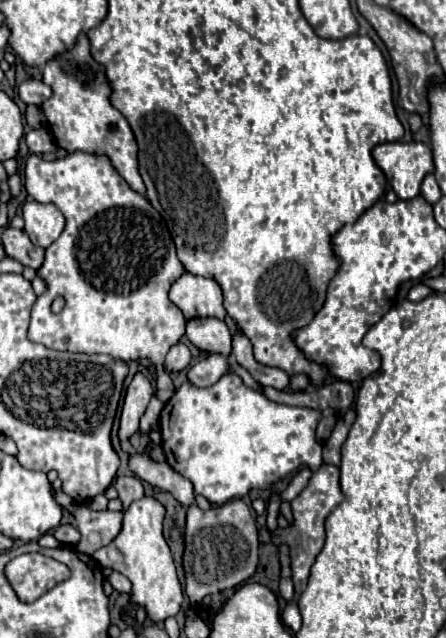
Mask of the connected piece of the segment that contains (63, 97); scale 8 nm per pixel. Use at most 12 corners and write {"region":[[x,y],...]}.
{"region":[[85,34],[43,68],[49,130],[145,194],[137,142]]}

